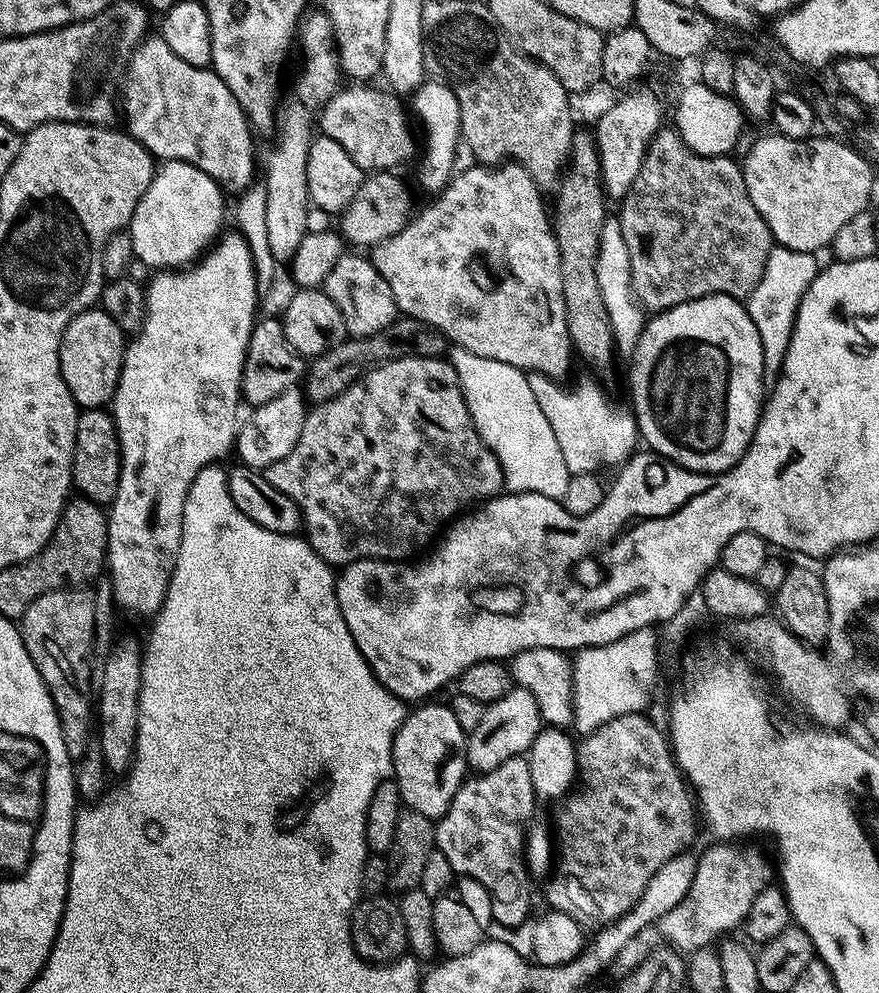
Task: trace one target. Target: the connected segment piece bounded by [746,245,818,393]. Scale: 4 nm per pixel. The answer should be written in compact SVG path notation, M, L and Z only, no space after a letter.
M780 245L774 246L767 259L766 270L758 286L746 300L746 307L754 326L758 327L763 350L763 388L772 392L784 367L784 355L792 337L796 322L797 308L800 305L810 282L816 277L817 257L811 252L792 251Z

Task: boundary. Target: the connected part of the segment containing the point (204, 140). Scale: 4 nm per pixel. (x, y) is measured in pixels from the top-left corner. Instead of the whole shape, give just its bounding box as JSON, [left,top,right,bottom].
[122,34,257,194]

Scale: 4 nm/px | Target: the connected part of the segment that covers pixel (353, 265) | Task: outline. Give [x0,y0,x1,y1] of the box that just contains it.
[322,254,398,338]

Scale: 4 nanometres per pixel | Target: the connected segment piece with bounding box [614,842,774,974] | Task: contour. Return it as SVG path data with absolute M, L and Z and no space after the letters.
M716 842L713 848L700 852L697 872L689 893L664 917L658 918L652 927L642 930L616 956L615 967L627 974L637 968L654 948L665 944L681 954L709 947L717 938L723 937L731 928L739 929L748 918L748 911L758 894L773 879L774 868L760 852L752 848L740 848L736 842Z

